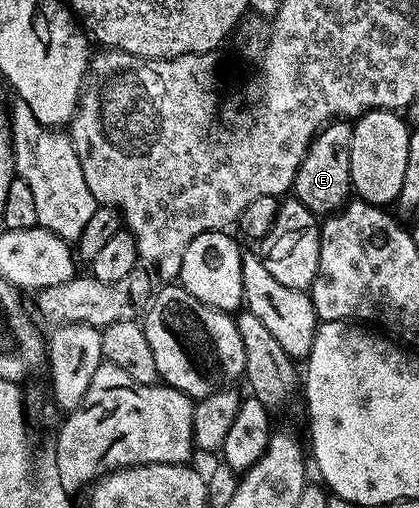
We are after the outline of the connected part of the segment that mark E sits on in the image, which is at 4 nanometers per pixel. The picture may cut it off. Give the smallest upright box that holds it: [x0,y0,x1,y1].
[292,119,353,215]

